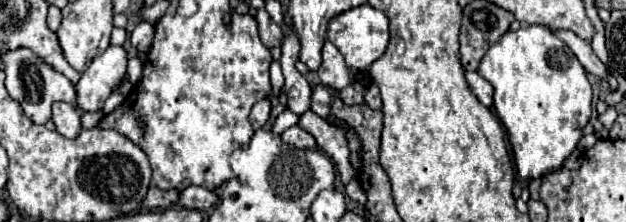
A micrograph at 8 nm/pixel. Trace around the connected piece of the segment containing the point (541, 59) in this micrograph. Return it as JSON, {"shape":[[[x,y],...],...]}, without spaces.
{"shape":[[[522,26],[488,48],[478,74],[494,86],[494,108],[506,126],[520,178],[540,178],[558,170],[592,114],[592,86],[572,50],[544,26]]]}

